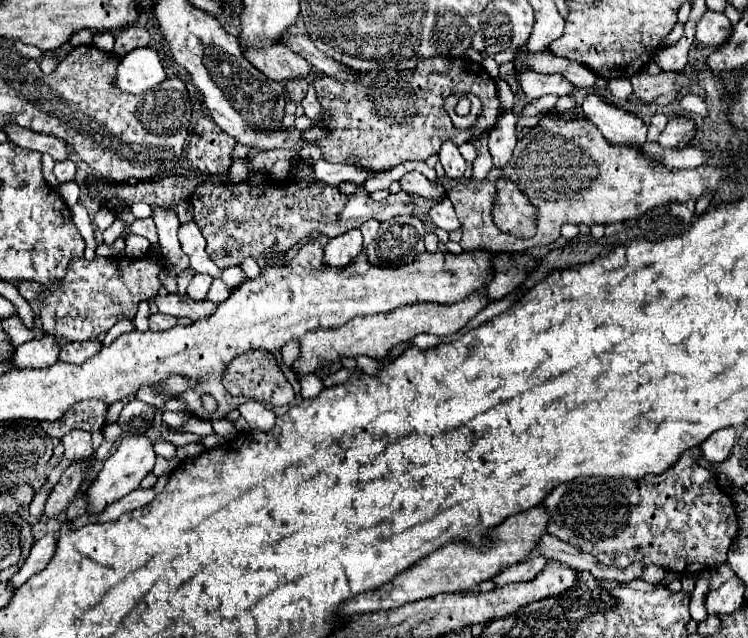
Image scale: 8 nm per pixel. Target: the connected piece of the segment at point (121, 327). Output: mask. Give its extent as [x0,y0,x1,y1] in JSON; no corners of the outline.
[104,320,134,344]

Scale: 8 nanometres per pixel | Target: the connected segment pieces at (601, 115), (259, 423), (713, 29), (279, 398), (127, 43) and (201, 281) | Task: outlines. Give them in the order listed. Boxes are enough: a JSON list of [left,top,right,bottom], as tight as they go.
[[582,90,648,148],[238,400,274,430],[696,10,732,48],[223,349,294,406],[116,26,150,56],[186,274,212,302]]

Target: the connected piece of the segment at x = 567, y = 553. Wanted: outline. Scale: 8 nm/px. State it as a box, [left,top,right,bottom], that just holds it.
[538,534,644,582]

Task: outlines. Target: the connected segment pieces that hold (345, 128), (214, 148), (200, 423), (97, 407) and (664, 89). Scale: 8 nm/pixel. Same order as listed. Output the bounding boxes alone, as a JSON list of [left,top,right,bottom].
[[312,56,500,172],[176,116,414,268],[168,416,212,436],[40,400,108,438],[630,72,688,106]]

